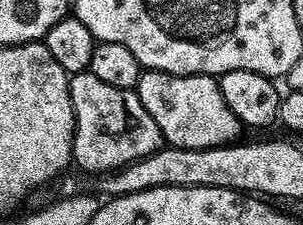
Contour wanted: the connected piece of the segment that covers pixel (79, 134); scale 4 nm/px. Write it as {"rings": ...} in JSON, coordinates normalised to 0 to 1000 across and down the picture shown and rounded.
{"rings":[[[304,316],[244,338],[228,364],[241,462],[241,716],[281,760],[389,760],[442,716],[472,711],[535,658],[538,613],[512,529],[485,511],[449,409],[403,409],[340,369]]]}

